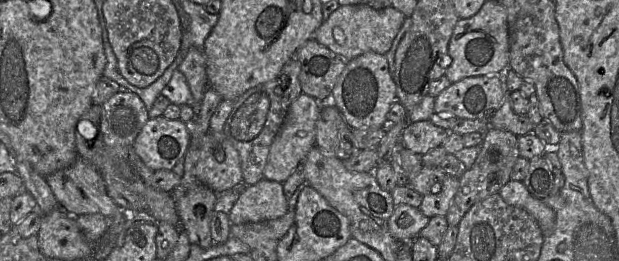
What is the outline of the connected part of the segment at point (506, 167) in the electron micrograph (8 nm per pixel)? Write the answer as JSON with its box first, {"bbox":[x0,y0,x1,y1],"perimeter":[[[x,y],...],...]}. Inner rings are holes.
{"bbox":[445,127,520,226],"perimeter":[[[489,127],[484,134],[481,150],[474,164],[459,179],[459,187],[445,216],[449,226],[458,226],[466,212],[476,203],[492,194],[498,193],[510,179],[513,166],[520,156],[518,136],[515,134]]]}

